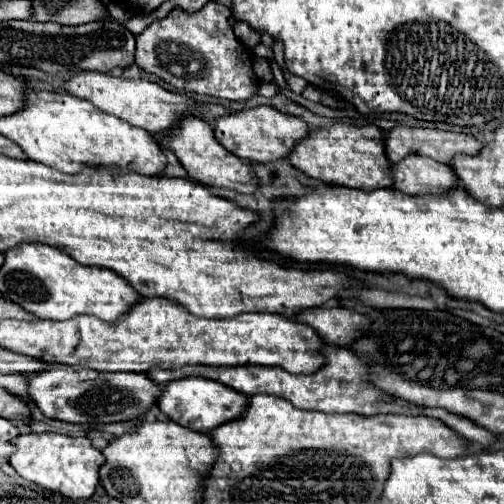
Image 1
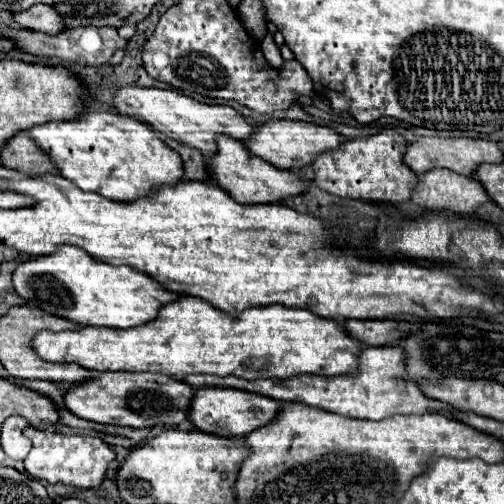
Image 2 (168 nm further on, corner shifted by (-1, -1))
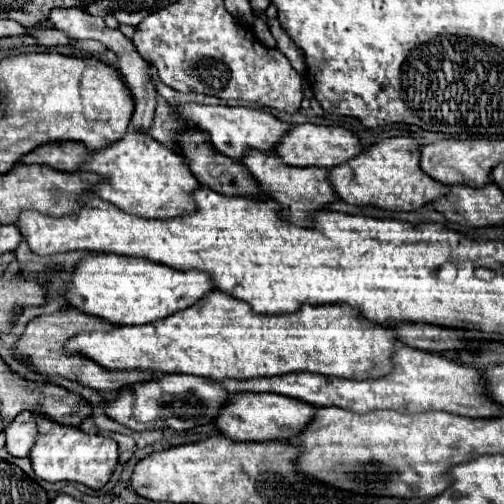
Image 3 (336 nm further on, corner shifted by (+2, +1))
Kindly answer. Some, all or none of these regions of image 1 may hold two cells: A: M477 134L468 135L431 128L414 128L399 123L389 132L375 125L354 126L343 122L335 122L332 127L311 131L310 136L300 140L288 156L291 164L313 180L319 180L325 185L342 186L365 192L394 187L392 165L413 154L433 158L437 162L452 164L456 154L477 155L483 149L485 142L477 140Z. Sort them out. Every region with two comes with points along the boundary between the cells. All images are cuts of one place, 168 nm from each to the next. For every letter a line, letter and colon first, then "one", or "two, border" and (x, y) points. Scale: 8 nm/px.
A: two, border (387, 132), (383, 144), (387, 158), (392, 164)

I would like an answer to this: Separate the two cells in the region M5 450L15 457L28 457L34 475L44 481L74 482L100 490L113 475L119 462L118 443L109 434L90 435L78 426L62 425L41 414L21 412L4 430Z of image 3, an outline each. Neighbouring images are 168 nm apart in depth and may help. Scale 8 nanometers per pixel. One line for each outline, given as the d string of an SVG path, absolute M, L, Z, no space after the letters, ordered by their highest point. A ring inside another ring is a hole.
M21 412L4 430L6 435L5 450L15 457L28 457L35 446L38 427L35 414Z
M35 414L38 427L35 446L28 455L34 475L44 481L74 482L100 490L113 475L119 462L118 443L109 434L90 435L78 426L62 425L41 414Z

